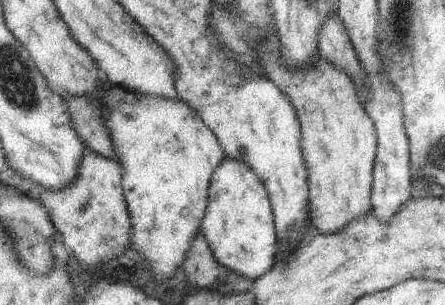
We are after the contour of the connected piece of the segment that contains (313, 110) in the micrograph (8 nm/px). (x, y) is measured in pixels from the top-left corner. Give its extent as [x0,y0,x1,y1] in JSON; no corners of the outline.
[260,33,376,235]

